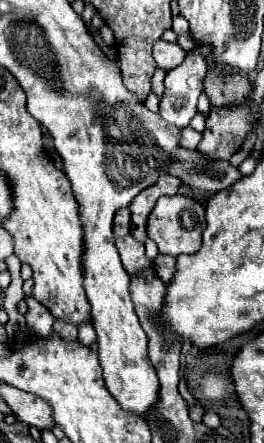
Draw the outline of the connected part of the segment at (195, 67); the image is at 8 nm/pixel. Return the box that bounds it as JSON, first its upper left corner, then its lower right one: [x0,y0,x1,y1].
[159,53,207,129]

